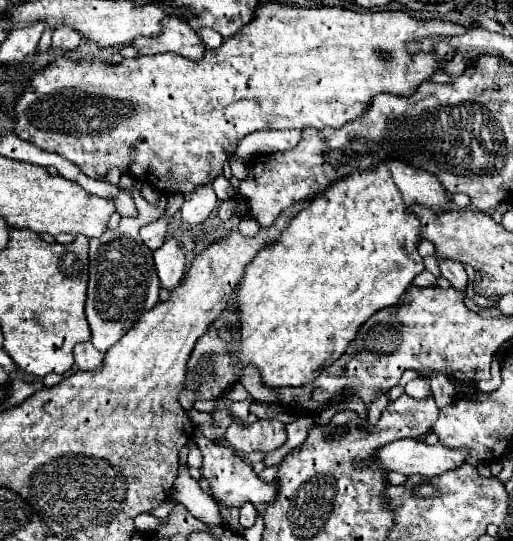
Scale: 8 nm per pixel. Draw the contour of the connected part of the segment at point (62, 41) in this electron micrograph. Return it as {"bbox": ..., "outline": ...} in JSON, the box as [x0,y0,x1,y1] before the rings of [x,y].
{"bbox":[53,25,81,51],"outline":[[[61,25],[59,29],[53,31],[53,47],[55,49],[65,49],[65,51],[71,51],[71,49],[77,49],[77,45],[81,43],[81,33],[71,29],[69,25]]]}

